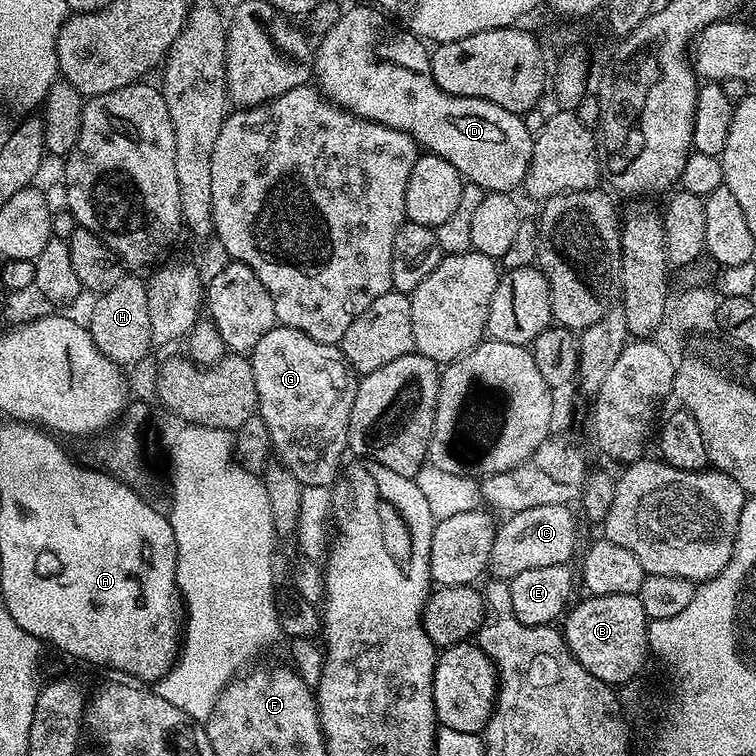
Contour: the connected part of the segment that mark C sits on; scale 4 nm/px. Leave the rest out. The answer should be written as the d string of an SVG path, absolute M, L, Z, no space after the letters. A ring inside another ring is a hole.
M567 503L535 506L530 510L511 513L505 524L496 529L490 572L495 579L510 581L522 570L535 570L537 566L568 564L576 552L576 516Z

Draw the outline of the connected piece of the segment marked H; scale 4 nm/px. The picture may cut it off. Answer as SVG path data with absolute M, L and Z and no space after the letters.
M136 274L124 275L113 288L99 293L95 297L96 305L92 308L92 317L86 320L86 327L94 340L94 346L98 346L98 350L102 350L106 358L121 366L138 363L147 354L148 348L153 347L147 305L147 283L132 275Z

